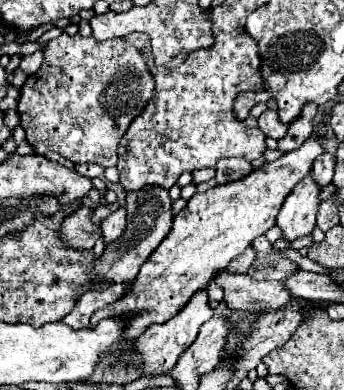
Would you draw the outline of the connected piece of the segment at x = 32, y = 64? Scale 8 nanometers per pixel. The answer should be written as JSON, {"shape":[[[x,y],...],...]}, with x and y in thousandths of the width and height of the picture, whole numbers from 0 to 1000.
{"shape":[[[99,133],[99,138],[87,138],[87,144],[64,144],[52,174],[58,174],[76,195],[87,195],[110,182],[116,164],[122,164],[122,133]]]}

